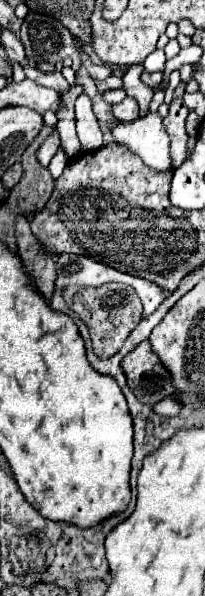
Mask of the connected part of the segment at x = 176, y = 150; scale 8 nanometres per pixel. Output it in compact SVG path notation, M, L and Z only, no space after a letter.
M179 98L171 104L171 112L163 118L163 126L165 126L167 134L171 136L170 156L175 168L181 166L186 157L187 140L189 140L187 130L185 130L187 114L189 114L189 108Z

